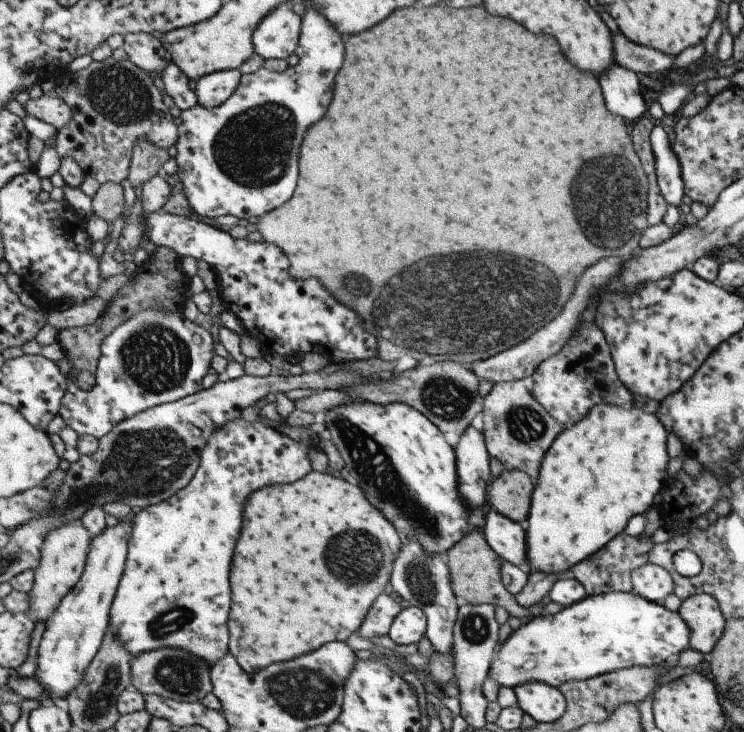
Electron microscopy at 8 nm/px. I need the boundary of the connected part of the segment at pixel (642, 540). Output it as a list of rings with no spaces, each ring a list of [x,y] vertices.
[[[621,532],[613,537],[603,549],[599,549],[594,555],[580,562],[579,565],[575,565],[571,571],[579,579],[579,582],[585,586],[587,596],[600,595],[609,591],[631,593],[631,571],[648,562],[648,552],[653,544],[655,543],[651,541],[651,535],[640,534],[636,537],[630,537]]]

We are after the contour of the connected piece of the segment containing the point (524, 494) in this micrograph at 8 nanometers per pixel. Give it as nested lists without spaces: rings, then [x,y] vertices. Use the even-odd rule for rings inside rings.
[[[506,469],[489,486],[489,508],[526,525],[535,490],[535,482],[526,472]]]

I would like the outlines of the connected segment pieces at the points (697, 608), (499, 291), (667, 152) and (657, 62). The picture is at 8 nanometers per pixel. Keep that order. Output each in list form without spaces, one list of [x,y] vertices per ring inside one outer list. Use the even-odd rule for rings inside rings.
[[[694,594],[683,599],[676,612],[689,629],[688,648],[704,656],[724,632],[725,620],[717,601],[708,594]]]
[[[441,2],[429,8],[395,10],[385,22],[381,22],[373,30],[351,36],[347,40],[347,58],[345,58],[345,66],[341,68],[341,74],[337,76],[333,106],[321,122],[315,122],[313,126],[308,127],[307,140],[303,140],[301,158],[298,157],[299,180],[297,180],[297,190],[293,194],[293,200],[259,217],[258,222],[255,223],[256,231],[261,234],[266,243],[276,244],[285,251],[285,254],[288,254],[292,264],[290,273],[293,277],[296,279],[318,278],[336,299],[350,304],[365,315],[363,318],[366,320],[368,330],[379,340],[379,358],[399,360],[401,356],[411,356],[419,364],[430,365],[454,360],[468,366],[477,361],[490,359],[521,342],[524,343],[535,332],[545,328],[549,322],[552,323],[565,308],[569,298],[573,296],[575,286],[579,284],[579,278],[584,275],[587,267],[607,257],[627,259],[631,256],[631,250],[637,248],[641,233],[649,227],[646,221],[645,199],[648,189],[646,174],[643,173],[641,164],[631,148],[625,122],[619,116],[605,110],[599,84],[593,86],[593,82],[597,82],[593,74],[579,70],[575,64],[571,64],[565,58],[557,38],[549,34],[535,36],[533,32],[529,32],[525,26],[517,24],[515,20],[491,16],[483,6],[455,10],[455,8],[449,8],[445,2]],[[545,116],[547,118],[559,116],[553,128],[545,124],[547,122]],[[475,250],[499,250],[499,252],[479,252],[473,256],[467,254]],[[415,294],[427,294],[427,308],[421,310],[419,306],[421,300]]]
[[[656,124],[650,131],[649,142],[653,155],[656,183],[666,204],[677,207],[683,198],[683,181],[680,166],[675,153],[670,147],[667,134],[661,124]]]
[[[621,33],[612,35],[615,64],[635,74],[655,74],[672,66],[673,57],[651,47],[644,47],[628,41]]]

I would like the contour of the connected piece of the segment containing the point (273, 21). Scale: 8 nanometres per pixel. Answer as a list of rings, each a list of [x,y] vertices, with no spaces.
[[[291,3],[280,4],[260,22],[253,35],[256,53],[267,60],[287,60],[300,45],[303,17],[291,10]]]

